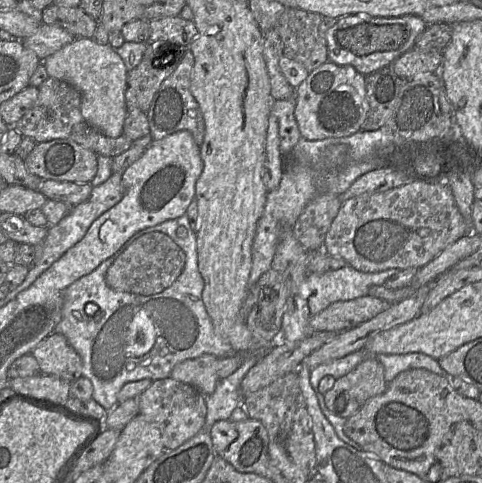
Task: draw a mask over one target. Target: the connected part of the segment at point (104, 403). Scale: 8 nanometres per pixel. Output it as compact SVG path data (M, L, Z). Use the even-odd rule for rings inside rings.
M186 214L138 231L118 252L66 288L61 319L54 331L64 335L80 355L82 376L92 383L93 400L109 412L119 404L117 395L128 382L170 378L176 364L204 354L219 359L237 355L231 345L215 331L202 301L203 288L204 280L198 269L196 232L190 227ZM179 226L187 228L184 239L176 234ZM149 232L166 234L182 249L185 265L181 274L158 294L144 296L113 290L106 284L107 270L128 245ZM87 303L98 306L93 316L86 313Z

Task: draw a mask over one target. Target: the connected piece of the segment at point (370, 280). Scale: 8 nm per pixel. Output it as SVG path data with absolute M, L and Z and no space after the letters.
M347 265L324 273L308 272L300 288L300 295L308 302L311 316L337 301L368 296L368 290L384 282L399 269L379 272L361 272Z

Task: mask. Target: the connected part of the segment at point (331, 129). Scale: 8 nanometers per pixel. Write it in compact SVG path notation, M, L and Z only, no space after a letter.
M327 61L313 71L296 88L295 119L306 140L347 137L358 132L369 111L365 87L366 76L350 65Z

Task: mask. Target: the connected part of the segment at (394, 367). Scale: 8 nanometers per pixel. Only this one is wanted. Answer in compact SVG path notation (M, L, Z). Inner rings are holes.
M423 353L379 354L376 358L384 366L384 379L387 384L400 372L413 368L423 368L440 376L448 375L438 360Z

